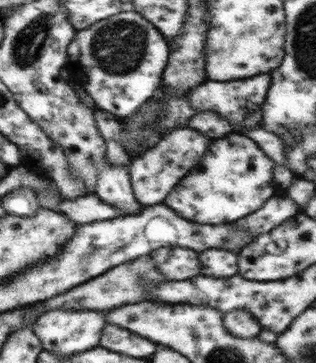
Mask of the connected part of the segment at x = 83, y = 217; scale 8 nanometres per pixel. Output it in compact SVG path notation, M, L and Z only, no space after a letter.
M94 193L89 196L78 197L74 201L63 199L62 203L59 204L59 213L68 217L68 220L76 227L126 215L117 207L102 202Z

